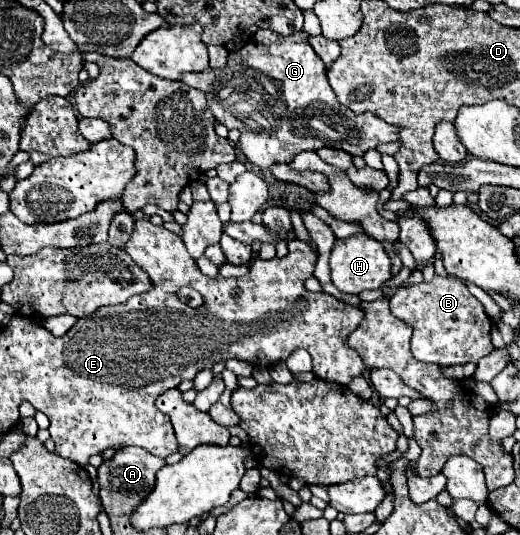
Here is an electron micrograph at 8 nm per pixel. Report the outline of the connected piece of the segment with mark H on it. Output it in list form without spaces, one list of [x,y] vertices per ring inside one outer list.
[[[352,235],[344,239],[336,239],[332,253],[330,253],[330,271],[332,271],[332,283],[344,291],[344,293],[360,293],[364,289],[382,289],[382,285],[390,279],[390,257],[386,255],[384,247],[364,235]]]

